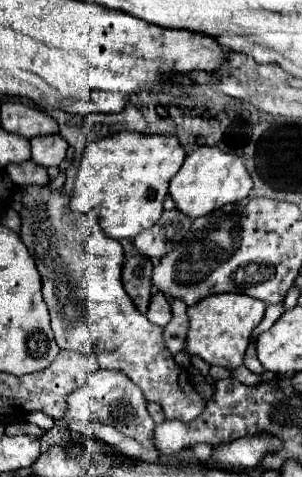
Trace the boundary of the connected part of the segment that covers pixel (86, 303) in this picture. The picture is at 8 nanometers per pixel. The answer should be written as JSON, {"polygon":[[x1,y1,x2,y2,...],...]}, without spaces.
{"polygon":[[28,187,24,189,24,207,20,211,20,239,28,247,42,275,44,301,52,317,52,331,58,347,72,351,94,351,100,357,102,367,126,373,142,389,146,399,152,399,158,405,162,405,166,419,182,419,184,423,192,421,192,417,198,417,204,411,206,401,192,387,188,373,174,363,172,353,164,347,162,327,150,323,146,315,138,313,138,309,126,295,120,281,124,261,122,245,104,235,104,231,98,225,98,215,72,213,66,207,68,201,70,197,62,195,62,191,50,191,48,187]]}

